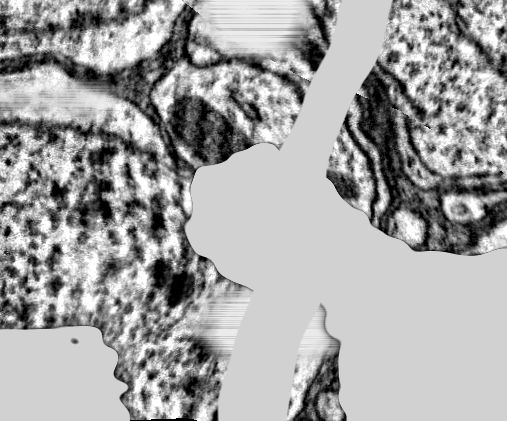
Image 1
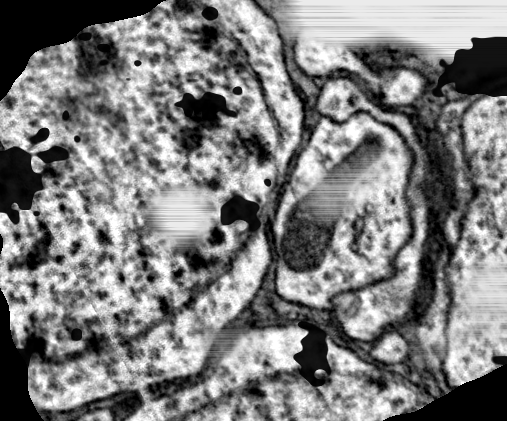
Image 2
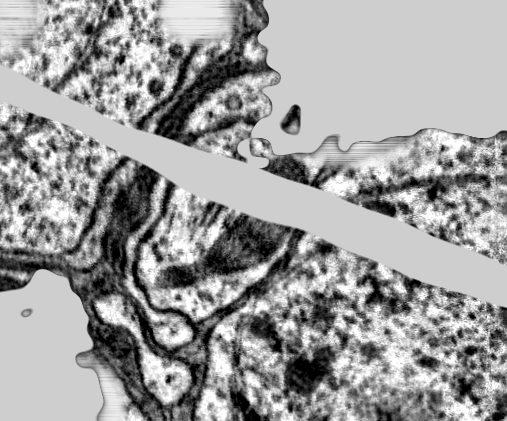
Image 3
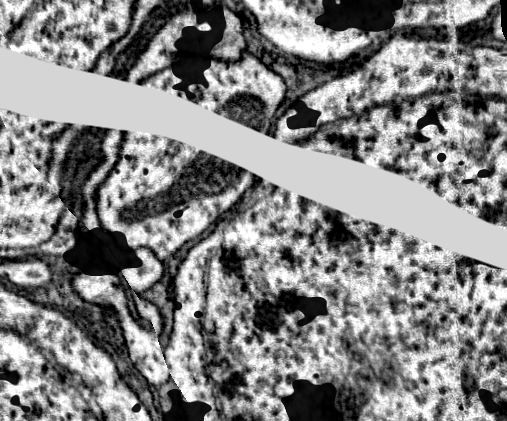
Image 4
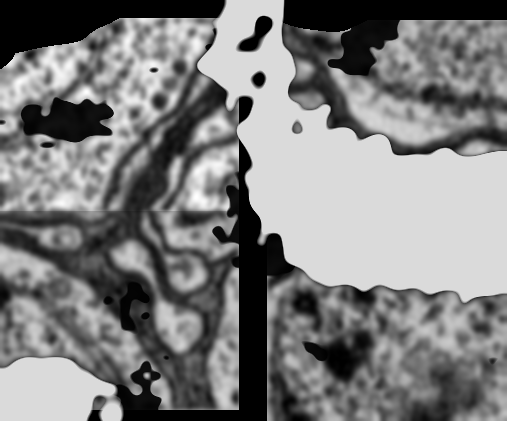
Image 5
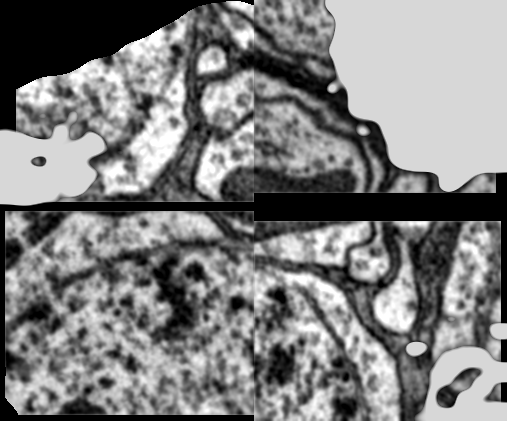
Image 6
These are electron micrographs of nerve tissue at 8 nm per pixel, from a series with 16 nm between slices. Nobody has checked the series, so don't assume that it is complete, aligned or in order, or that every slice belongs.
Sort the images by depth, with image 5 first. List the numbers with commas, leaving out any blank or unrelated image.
5, 3, 1, 4, 2, 6

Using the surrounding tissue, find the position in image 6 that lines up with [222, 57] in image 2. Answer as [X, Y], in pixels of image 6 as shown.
[336, 384]

